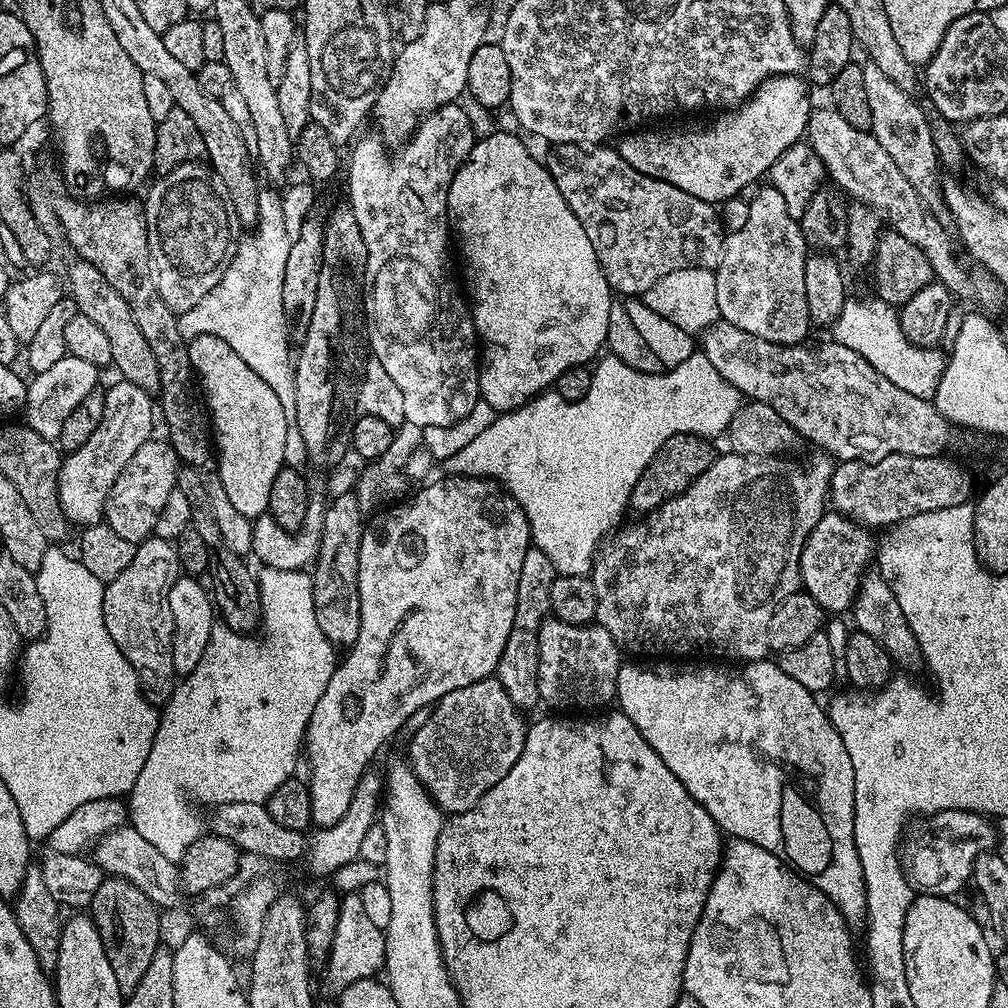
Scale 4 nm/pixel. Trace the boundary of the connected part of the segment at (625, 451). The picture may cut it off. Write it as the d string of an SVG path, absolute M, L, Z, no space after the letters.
M693 351L692 356L688 360L683 361L681 365L656 373L639 372L636 369L631 369L630 366L620 361L616 356L604 354L595 361L592 368L592 381L590 382L590 390L586 390L586 398L581 400L564 400L554 390L545 390L520 408L497 415L495 420L490 422L490 426L487 426L486 430L482 431L482 434L471 439L453 457L443 461L442 468L445 468L443 470L445 473L454 476L483 476L484 479L491 480L497 485L502 486L503 491L507 495L512 496L518 502L518 506L522 506L522 510L528 519L531 543L538 550L542 550L542 554L546 554L546 558L550 558L550 566L553 573L556 576L588 576L592 571L592 561L595 560L602 541L621 523L621 521L619 522L620 515L623 514L624 508L626 512L626 509L629 507L632 491L634 490L634 482L638 482L638 478L646 470L646 466L654 458L654 454L658 454L661 446L675 436L723 437L727 433L730 422L734 418L736 411L740 408L741 403L740 391L734 386L730 386L730 382L726 382L722 378L722 374L718 374L718 370L714 370L710 358L706 358L703 351Z

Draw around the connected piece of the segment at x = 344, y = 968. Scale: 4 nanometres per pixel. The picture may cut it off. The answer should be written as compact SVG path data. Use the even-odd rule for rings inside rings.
M344 894L339 902L338 926L334 930L332 949L328 952L328 977L324 980L324 992L332 998L339 998L346 986L354 982L373 979L384 966L384 929L374 926L374 922L366 918L360 895Z

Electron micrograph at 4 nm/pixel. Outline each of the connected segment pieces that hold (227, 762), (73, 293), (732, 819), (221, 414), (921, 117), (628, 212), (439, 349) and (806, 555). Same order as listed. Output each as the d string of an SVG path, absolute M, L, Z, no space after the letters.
M261 567L258 572L260 587L260 602L262 617L262 631L264 637L255 640L255 635L235 632L223 622L217 623L210 634L210 642L206 646L206 654L202 654L202 662L189 676L183 677L173 687L172 697L168 703L163 705L160 712L160 721L154 734L154 742L150 746L150 754L146 758L146 766L142 766L142 774L138 774L138 782L134 782L132 791L126 797L127 819L130 827L138 831L147 841L151 843L163 855L163 857L175 862L183 861L184 851L205 831L206 824L196 820L196 812L192 809L192 804L186 797L180 796L180 792L185 792L192 800L197 800L200 804L212 804L219 806L222 804L233 804L234 802L254 802L264 804L282 786L282 782L293 779L297 775L296 759L301 759L304 733L308 731L310 714L314 714L314 706L318 706L318 698L322 698L322 690L326 690L326 682L334 674L338 663L337 649L328 641L326 634L322 634L322 629L318 626L318 618L314 610L314 594L312 593L312 578L307 571L301 570L274 570L273 568Z
M79 258L73 259L73 261L68 268L66 292L72 303L76 305L77 313L90 318L90 322L94 322L98 326L98 330L102 330L102 334L106 334L106 339L110 344L112 364L121 372L119 375L123 379L150 394L159 393L160 379L158 378L158 368L154 362L154 354L150 354L150 346L146 342L146 338L142 338L142 330L138 330L138 322L134 322L130 308L126 306L122 294L118 294L118 290L114 290L114 286L110 286L110 282L106 282L104 275L93 264Z
M771 659L753 660L741 663L739 666L721 666L716 662L636 662L640 664L621 663L616 675L615 703L619 711L638 726L642 738L646 738L648 745L670 766L670 774L686 786L686 790L701 806L714 818L716 827L725 837L733 840L754 842L754 846L762 846L762 850L770 850L778 859L784 861L789 868L800 873L805 880L810 881L822 894L834 902L837 910L843 914L849 925L863 925L866 920L866 896L864 894L864 879L862 868L858 862L858 850L854 846L854 766L850 766L850 754L846 754L846 746L842 746L842 738L838 730L834 730L832 720L822 707L817 697L806 686L794 682L790 674L786 674L779 663Z
M202 335L187 341L187 345L192 371L198 381L198 388L210 417L210 428L214 433L216 472L220 475L217 476L218 482L226 498L230 498L230 506L234 506L234 510L238 510L238 514L242 514L245 519L253 521L267 513L270 486L274 486L278 470L285 467L284 447L288 444L289 413L282 402L278 402L278 394L274 394L274 390L270 390L270 386L266 386L266 382L262 382L262 378L258 378L258 374L254 374L254 370L250 370L250 366L246 366L246 362L242 362L242 358L238 358L238 354L230 350L230 346L226 346L226 342L210 335Z
M871 62L863 65L864 77L866 78L866 99L870 102L870 118L872 119L871 133L876 137L878 146L894 158L894 166L902 170L902 175L910 186L920 195L922 203L936 210L942 204L942 165L936 156L934 138L930 134L928 125L928 113L922 107L912 101L913 97L903 92L878 66Z
M557 144L551 149L546 167L554 178L554 186L562 190L562 198L574 210L574 218L582 222L586 238L598 254L598 262L606 274L606 282L613 293L620 292L624 298L639 297L663 275L683 267L700 267L715 270L720 261L726 228L720 225L717 205L707 204L678 186L670 186L661 180L638 174L630 162L626 162L612 146L596 146L589 150L578 144Z
M459 103L444 104L437 112L423 117L415 132L403 141L401 152L393 160L388 153L391 151L375 135L365 140L357 139L351 145L352 157L348 160L347 203L357 219L368 255L362 276L365 281L372 280L373 290L380 295L373 298L372 304L365 303L362 308L367 342L372 353L382 362L383 369L401 390L406 421L416 430L450 426L466 418L476 400L480 399L476 325L465 297L447 292L452 280L444 269L448 244L450 248L448 187L478 139L477 133L472 133L471 118L460 107Z
M829 511L810 530L800 555L800 583L803 591L809 590L836 590L834 576L842 578L852 574L854 584L860 584L861 576L858 570L866 570L868 563L868 544L864 541L865 529L855 520L841 516L839 512Z

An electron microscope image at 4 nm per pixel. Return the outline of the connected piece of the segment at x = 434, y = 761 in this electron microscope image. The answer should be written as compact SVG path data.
M495 678L479 680L470 686L462 686L450 694L437 700L429 711L425 724L420 729L411 733L412 745L408 748L407 759L412 765L414 774L419 778L425 792L431 797L432 803L444 814L457 812L470 812L475 804L479 804L483 796L487 796L490 786L502 782L506 774L512 772L514 762L522 754L526 720L523 720L519 711L514 710L511 698L506 690Z

